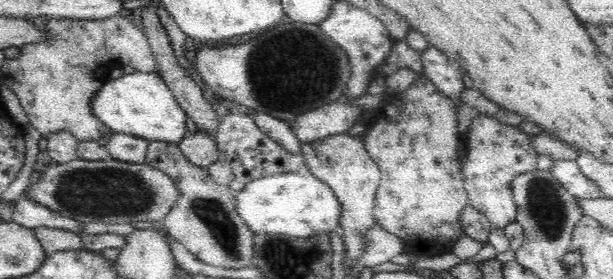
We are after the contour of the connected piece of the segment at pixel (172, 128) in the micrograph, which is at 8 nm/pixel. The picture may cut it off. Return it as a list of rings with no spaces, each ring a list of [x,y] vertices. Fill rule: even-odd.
[[[127,70],[124,76],[117,80],[107,80],[101,90],[96,90],[91,99],[93,115],[108,126],[115,133],[130,134],[136,137],[145,138],[148,141],[167,141],[180,143],[187,132],[186,120],[188,114],[179,107],[177,99],[167,87],[164,80],[156,73],[143,73],[136,70]]]

